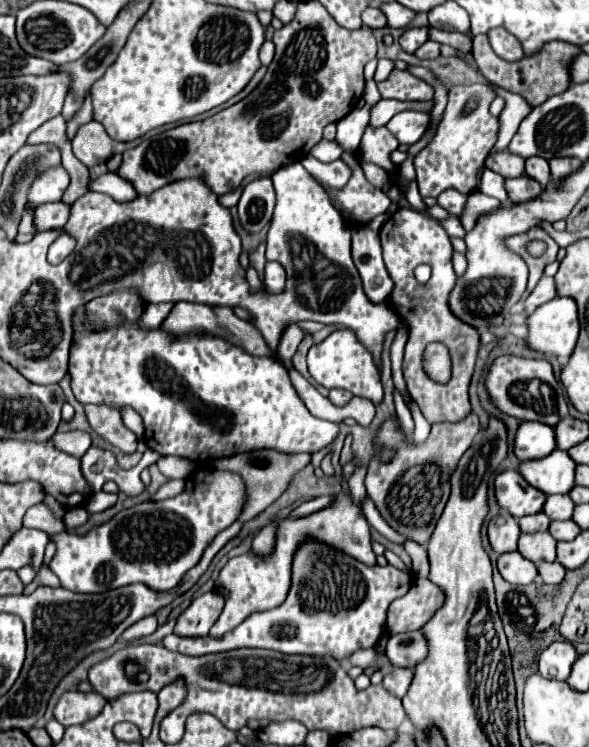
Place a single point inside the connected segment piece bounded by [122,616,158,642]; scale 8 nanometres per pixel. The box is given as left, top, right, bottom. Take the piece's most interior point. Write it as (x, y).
(147, 625)

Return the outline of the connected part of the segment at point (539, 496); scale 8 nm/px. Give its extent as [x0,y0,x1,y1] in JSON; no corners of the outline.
[494,470,546,518]

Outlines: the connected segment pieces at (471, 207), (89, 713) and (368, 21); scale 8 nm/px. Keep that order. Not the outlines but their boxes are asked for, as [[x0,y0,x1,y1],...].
[[460,192,500,232],[54,692,106,726],[362,8,386,28]]

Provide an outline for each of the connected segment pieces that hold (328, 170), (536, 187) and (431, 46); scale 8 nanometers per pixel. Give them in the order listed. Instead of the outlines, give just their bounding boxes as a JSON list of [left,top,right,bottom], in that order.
[[300,154,350,188],[504,176,542,202],[414,40,440,60]]

